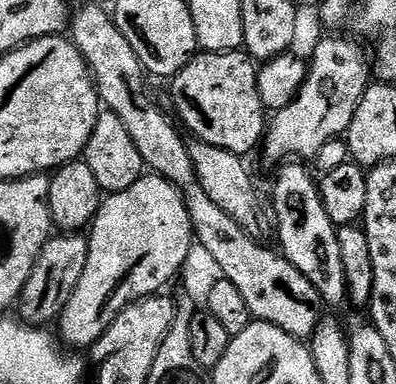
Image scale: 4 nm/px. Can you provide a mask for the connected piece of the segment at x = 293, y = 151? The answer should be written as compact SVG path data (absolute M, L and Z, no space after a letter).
M353 37L325 39L313 51L313 64L307 67L305 82L291 105L272 116L267 127L267 147L273 159L298 155L301 161L313 161L322 150L340 140L349 130L357 106L371 83L371 55Z

